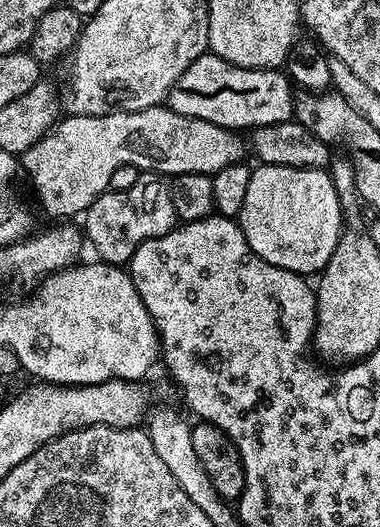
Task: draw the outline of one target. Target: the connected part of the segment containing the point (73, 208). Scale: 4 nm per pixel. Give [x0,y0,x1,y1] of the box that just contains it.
[21,109,247,219]

